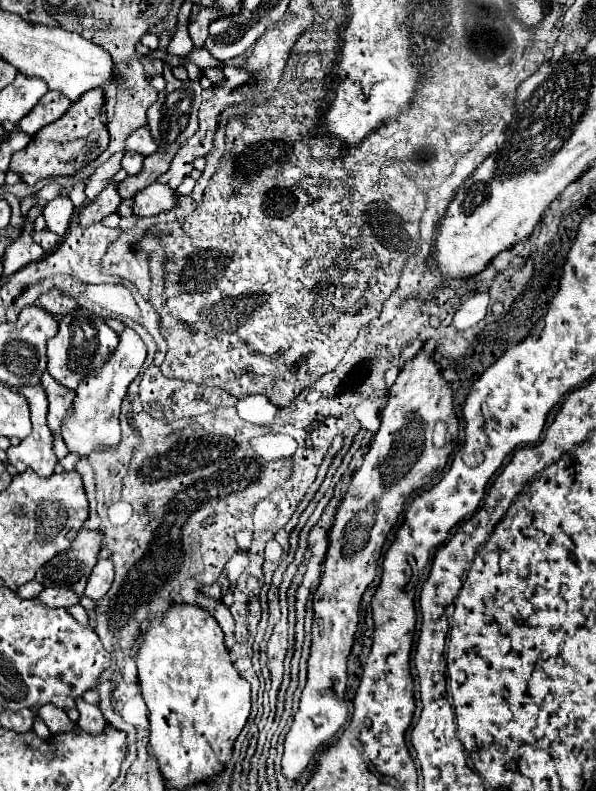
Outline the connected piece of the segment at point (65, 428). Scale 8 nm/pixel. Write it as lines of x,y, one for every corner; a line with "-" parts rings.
124,328
120,334
118,346
112,350
110,358
102,364
102,368
94,370
94,374
88,374
82,378
82,386
76,390
76,398
72,402
72,410
66,414
62,422
62,438
66,442
66,448
80,458
86,458
92,452
110,450
118,446
120,442
120,404
126,396
128,384
138,376
142,364
146,360
146,344
142,338
132,330

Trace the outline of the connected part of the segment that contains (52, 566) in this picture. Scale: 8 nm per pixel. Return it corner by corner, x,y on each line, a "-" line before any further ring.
78,530
72,546
58,554
54,560
50,560
42,570
36,574
36,582
42,586
58,586
68,588
78,594
80,602
88,606
88,600
84,596
86,580
96,564
96,554
100,550
102,534
92,530

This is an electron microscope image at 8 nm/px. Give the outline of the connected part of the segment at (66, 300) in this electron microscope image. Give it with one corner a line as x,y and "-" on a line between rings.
50,288
48,292
44,292
44,294
40,296
40,304
42,304
50,314
54,314
58,320
60,320
60,316
68,314
70,310
74,310
74,308
78,306
76,298
66,296
66,294
58,292
56,288

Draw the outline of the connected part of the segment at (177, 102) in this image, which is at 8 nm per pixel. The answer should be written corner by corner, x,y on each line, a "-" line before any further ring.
170,66
164,68
164,78
166,78
166,88
158,94
158,100
148,110
148,128
152,132
154,142
158,144
158,150
156,150
156,154
144,158
144,168
140,170
140,174
128,176
124,182
118,184
120,198
134,198
134,194
138,190
154,184
156,178
162,176
170,168
170,162
176,156
176,152
180,150
180,146
190,136
194,136
194,132
198,130
198,108
200,108
200,94
202,94
200,84
190,82
190,80
182,82
182,80
174,78
170,72

